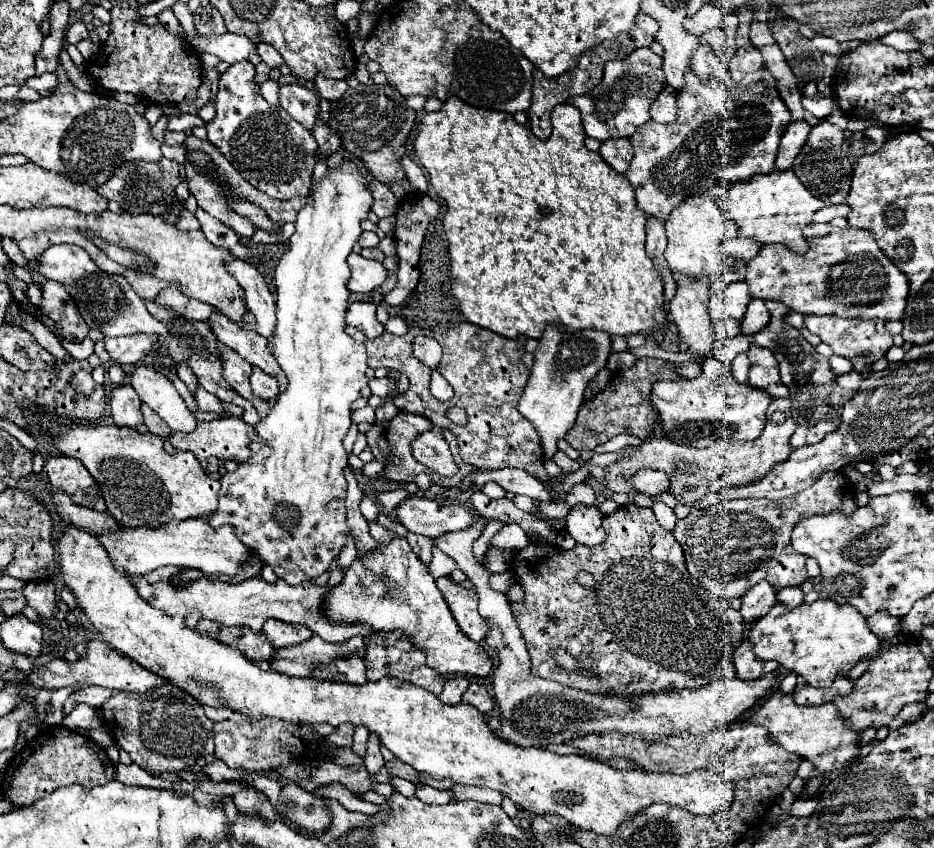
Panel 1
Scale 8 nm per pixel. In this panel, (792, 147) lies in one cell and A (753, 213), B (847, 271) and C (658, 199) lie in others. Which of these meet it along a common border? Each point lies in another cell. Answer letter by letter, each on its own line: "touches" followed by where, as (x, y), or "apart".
A: touches (782, 170)
B: apart
C: touches (781, 136)

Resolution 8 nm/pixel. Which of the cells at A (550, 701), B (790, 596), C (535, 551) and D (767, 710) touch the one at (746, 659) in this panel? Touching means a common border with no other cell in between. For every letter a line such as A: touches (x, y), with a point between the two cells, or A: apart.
A: touches (757, 677)
B: apart
C: touches (732, 657)
D: apart

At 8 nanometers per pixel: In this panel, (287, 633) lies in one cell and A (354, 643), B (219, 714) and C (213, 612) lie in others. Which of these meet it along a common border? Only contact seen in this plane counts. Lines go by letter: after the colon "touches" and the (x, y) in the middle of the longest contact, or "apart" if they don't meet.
A: touches (296, 643)
B: apart
C: touches (287, 623)

